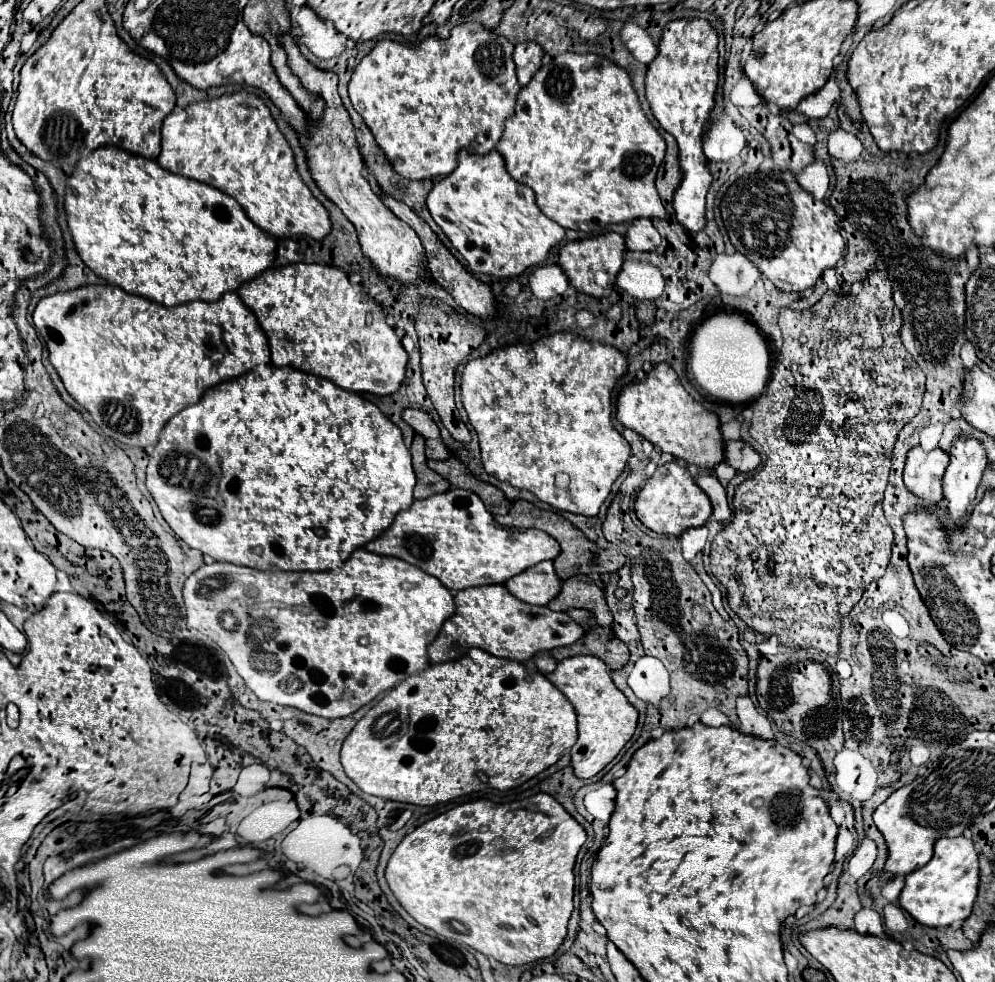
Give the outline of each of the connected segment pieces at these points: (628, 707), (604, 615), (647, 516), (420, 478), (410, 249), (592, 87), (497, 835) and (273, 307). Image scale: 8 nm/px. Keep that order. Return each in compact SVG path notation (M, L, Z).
M579 655L563 659L557 663L553 673L547 673L547 679L567 697L567 701L577 711L579 737L577 743L569 749L575 775L581 779L595 777L607 763L611 763L617 757L617 753L633 737L639 717L637 709L613 685L611 673L599 657Z
M569 577L561 581L559 595L551 599L547 607L553 611L565 611L569 607L587 609L599 625L607 625L607 627L611 625L611 619L613 619L605 603L603 589L581 577Z
M671 461L671 463L659 465L653 477L647 479L645 487L641 489L635 501L635 513L639 521L647 525L651 531L661 533L661 535L679 537L689 527L703 527L707 519L711 517L713 507L705 491L695 483L691 473L687 471L687 467L677 461Z
M415 435L413 445L411 445L411 455L413 455L413 469L417 475L417 485L415 485L415 499L427 499L437 493L445 493L451 485L445 481L439 473L431 471L427 467L427 457L425 457L425 441L421 435Z
M285 35L281 39L283 47L289 55L289 67L293 73L301 79L307 91L313 95L321 95L325 99L325 111L323 119L319 123L309 123L309 141L303 143L307 159L309 159L309 171L317 183L317 187L325 193L327 199L331 199L345 217L355 225L361 251L365 257L369 257L371 265L383 279L395 279L401 287L405 285L419 285L421 281L429 279L427 273L427 261L425 261L425 249L421 245L421 239L409 225L405 225L401 219L397 219L381 201L379 195L373 193L369 181L363 177L363 157L359 153L359 145L355 139L355 129L349 119L347 109L341 103L339 91L337 91L337 75L331 71L317 69L313 63L309 63L301 51L299 45L293 41L291 35Z
M563 53L563 55L557 55L549 65L543 65L533 75L529 85L525 85L519 91L515 113L513 113L513 117L509 117L505 121L505 131L501 135L501 141L497 143L497 151L503 155L509 175L513 179L517 179L519 183L523 183L523 185L527 185L527 187L531 187L535 191L537 207L541 209L541 213L547 215L549 219L557 221L565 229L591 231L597 225L627 223L627 221L633 221L633 219L639 219L639 217L653 219L653 217L665 217L667 215L667 211L665 211L665 207L663 207L663 203L661 203L661 199L657 195L657 189L655 189L655 175L657 175L657 169L661 167L663 157L665 157L665 139L661 137L661 133L653 127L653 123L643 113L629 73L623 67L619 67L619 65L613 65L613 61L607 59L607 57L601 57L601 55L595 55L595 53L587 53L587 55Z
M537 793L525 801L513 801L513 803L493 803L489 799L477 799L477 801L463 803L463 805L449 809L447 813L437 815L435 819L419 825L413 833L409 833L393 851L393 855L387 863L387 869L385 869L385 879L387 879L393 895L397 897L397 901L405 907L405 911L415 921L425 925L427 929L435 931L437 935L441 935L445 939L465 943L465 945L473 947L475 951L481 951L483 955L493 957L505 965L525 965L525 963L553 955L567 937L567 921L573 911L573 889L575 889L573 867L575 867L577 853L579 853L581 845L585 843L585 839L587 839L585 829L563 809L563 805L557 799L553 799L547 793Z
M291 263L269 267L255 279L245 281L237 289L237 295L241 297L241 301L245 301L245 305L249 305L249 309L253 309L261 329L267 333L271 361L277 367L297 367L355 393L365 391L375 395L391 395L399 389L405 377L407 353L395 331L387 325L381 307L361 289L361 285L353 285L347 273L319 263Z

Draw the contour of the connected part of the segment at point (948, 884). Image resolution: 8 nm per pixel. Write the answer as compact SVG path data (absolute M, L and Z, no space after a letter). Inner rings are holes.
M961 837L939 839L935 843L933 859L905 877L899 905L921 925L927 927L949 927L969 917L979 887L979 853L973 841Z

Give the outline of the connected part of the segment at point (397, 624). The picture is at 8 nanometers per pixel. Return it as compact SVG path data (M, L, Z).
M355 549L351 553L351 557L337 569L317 571L317 573L311 573L311 571L301 571L301 573L297 573L297 571L257 571L257 569L251 569L251 567L239 567L239 565L231 565L231 563L209 563L209 565L199 567L185 581L183 601L185 601L185 609L187 609L187 615L185 615L187 625L197 629L197 631L201 631L209 639L213 639L227 653L227 657L235 665L237 673L243 677L245 685L261 701L271 701L271 703L279 703L279 705L291 705L291 707L297 707L297 709L307 711L307 713L321 715L325 719L337 719L337 717L351 715L359 707L363 707L369 701L373 701L379 693L393 689L403 679L407 679L413 673L419 673L421 669L425 669L425 665L429 663L427 643L433 641L433 637L439 633L443 621L449 615L455 613L453 593L447 591L433 575L421 571L419 567L413 567L411 563L407 563L403 559L369 553L365 549Z

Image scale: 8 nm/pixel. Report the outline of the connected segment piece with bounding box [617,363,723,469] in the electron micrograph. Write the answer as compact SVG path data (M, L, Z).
M669 363L655 365L655 369L651 373L647 373L647 377L643 381L625 385L619 391L619 397L617 397L617 421L623 427L633 429L635 433L639 433L647 441L651 441L661 451L671 453L677 459L683 459L687 465L693 463L697 467L713 469L717 463L723 461L723 437L721 437L721 431L719 431L719 419L717 419L717 415L711 413L711 411L707 411L701 403L697 403L685 391L685 387L681 385L677 373L673 371L673 367Z

